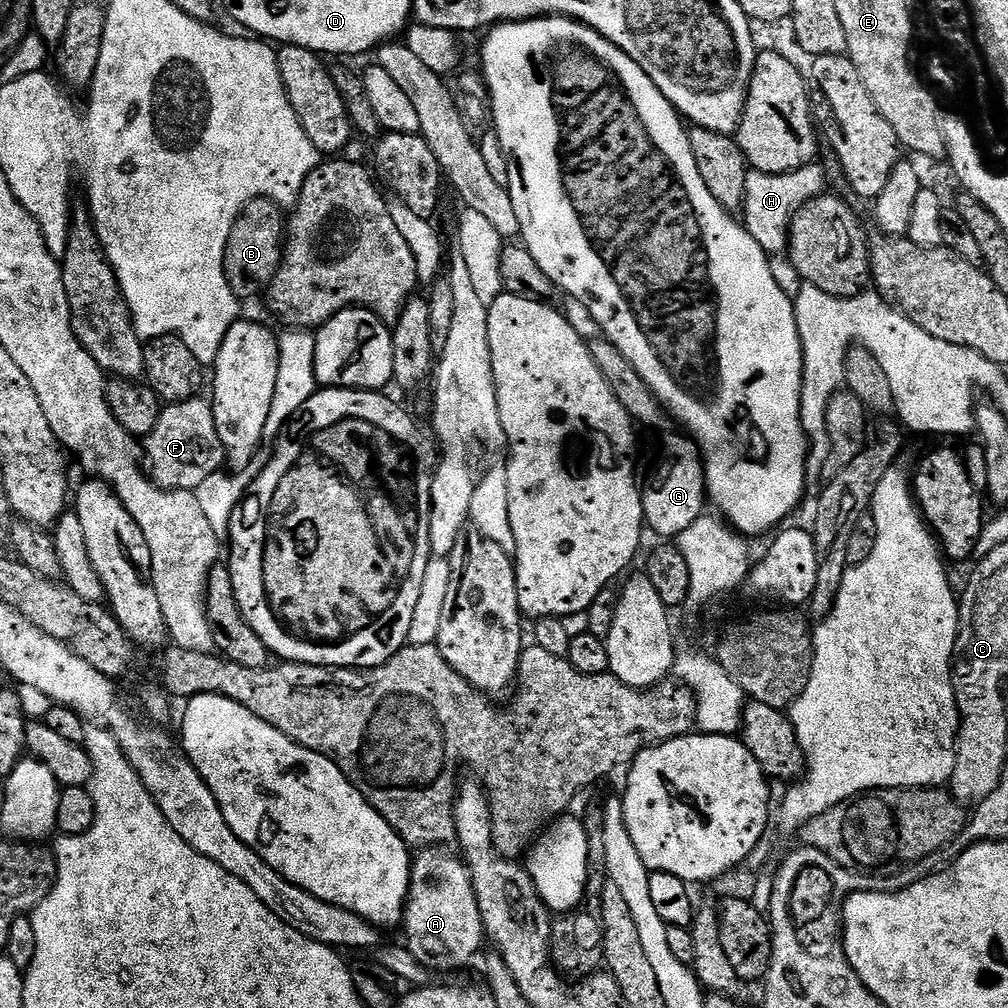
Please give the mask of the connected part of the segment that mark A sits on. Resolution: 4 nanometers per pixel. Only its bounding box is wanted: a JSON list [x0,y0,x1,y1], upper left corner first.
[403,846,486,974]

